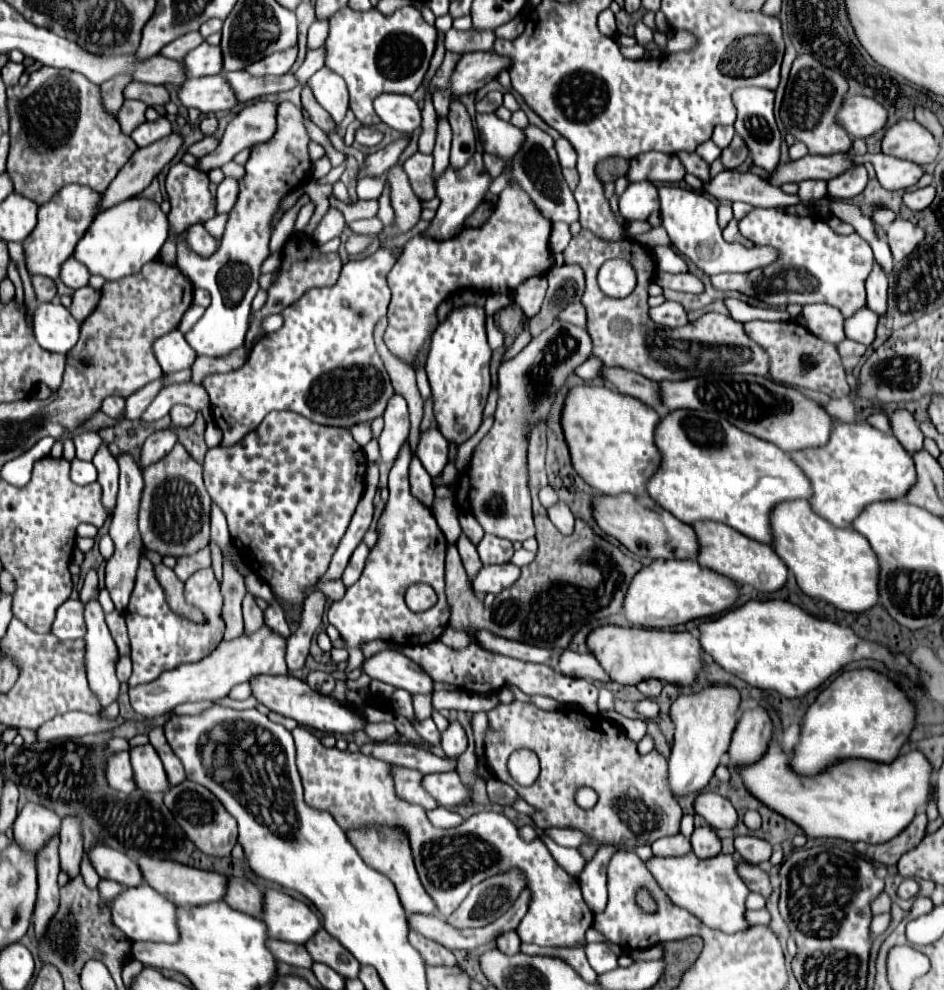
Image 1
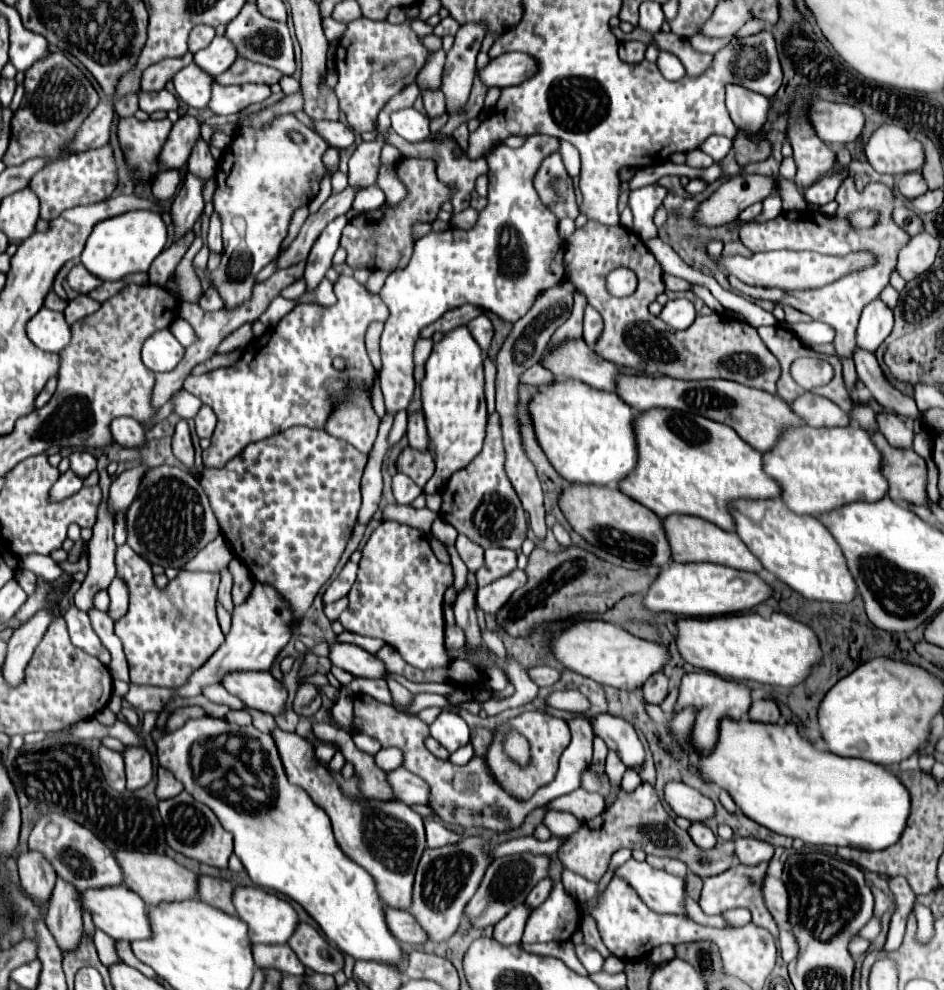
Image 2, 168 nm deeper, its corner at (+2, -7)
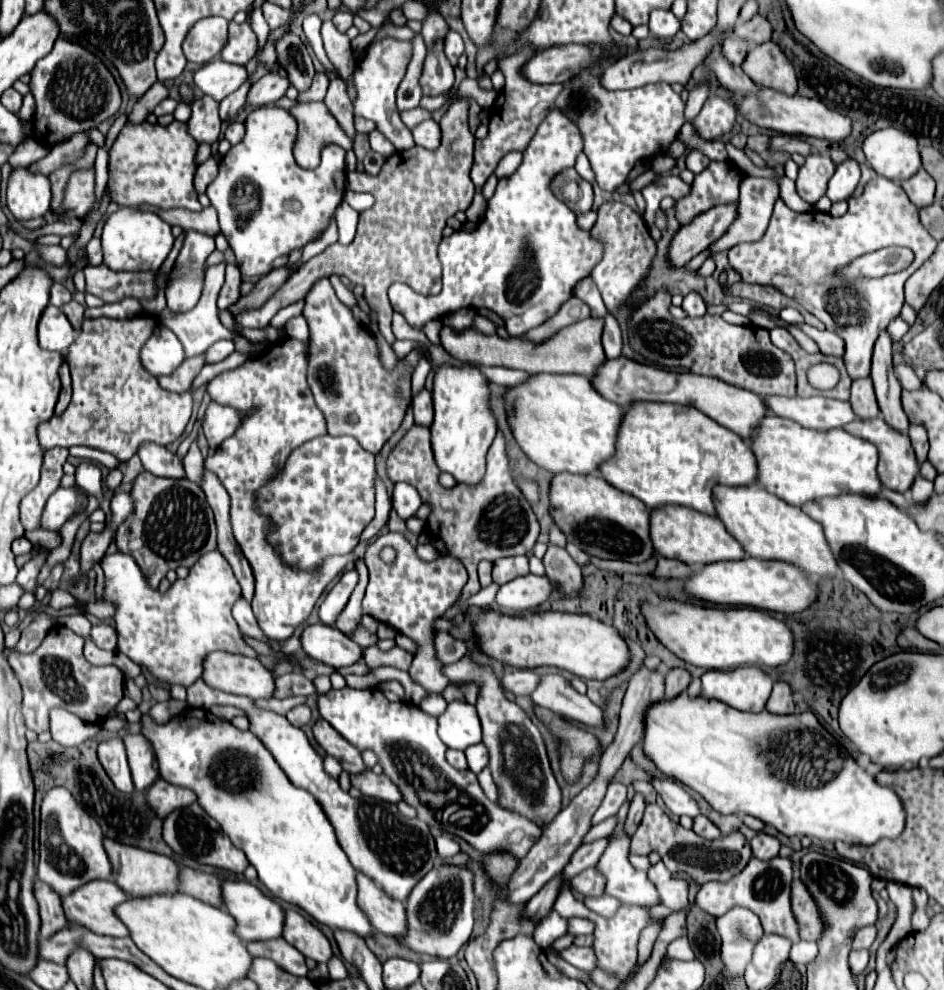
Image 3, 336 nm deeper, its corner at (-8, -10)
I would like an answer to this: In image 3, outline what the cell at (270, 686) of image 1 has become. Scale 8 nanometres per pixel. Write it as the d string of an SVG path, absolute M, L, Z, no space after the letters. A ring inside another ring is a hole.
M212 652L206 656L202 678L210 688L258 698L272 698L274 678L258 658Z

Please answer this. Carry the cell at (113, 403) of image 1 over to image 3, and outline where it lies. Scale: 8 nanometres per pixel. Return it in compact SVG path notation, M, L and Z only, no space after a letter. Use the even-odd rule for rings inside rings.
M146 442L140 446L138 456L148 472L160 478L186 478L184 466L178 456L174 456L168 448Z

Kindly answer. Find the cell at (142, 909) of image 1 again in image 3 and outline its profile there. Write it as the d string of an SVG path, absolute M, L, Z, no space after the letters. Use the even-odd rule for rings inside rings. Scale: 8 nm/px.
M92 880L90 884L78 888L78 892L62 896L62 908L68 922L102 936L122 938L128 936L128 928L112 910L124 900L128 900L128 896L112 880Z

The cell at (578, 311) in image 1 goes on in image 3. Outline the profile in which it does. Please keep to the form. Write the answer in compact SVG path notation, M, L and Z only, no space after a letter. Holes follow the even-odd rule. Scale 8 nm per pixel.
M608 314L606 316L606 326L604 326L604 334L602 334L602 344L604 344L604 352L608 358L618 358L622 354L622 328L618 324L618 320Z

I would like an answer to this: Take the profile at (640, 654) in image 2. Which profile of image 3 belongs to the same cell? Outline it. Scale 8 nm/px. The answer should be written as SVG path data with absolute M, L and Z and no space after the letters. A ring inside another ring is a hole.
M470 606L468 614L472 618L472 628L478 636L480 650L486 656L514 668L556 666L580 678L606 680L608 676L618 674L630 658L628 646L618 630L586 614L532 612L528 616L508 616L478 606Z

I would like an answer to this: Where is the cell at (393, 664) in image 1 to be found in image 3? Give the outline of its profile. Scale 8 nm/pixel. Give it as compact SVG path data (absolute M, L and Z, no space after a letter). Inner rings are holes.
M306 626L300 636L300 644L310 658L320 660L332 668L350 666L362 660L362 648L334 626Z

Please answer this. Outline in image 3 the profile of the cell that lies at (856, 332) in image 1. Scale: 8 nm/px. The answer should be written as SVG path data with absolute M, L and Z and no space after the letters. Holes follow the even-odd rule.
M910 426L910 440L912 440L912 448L918 456L918 462L926 462L926 456L928 456L926 430L922 426Z

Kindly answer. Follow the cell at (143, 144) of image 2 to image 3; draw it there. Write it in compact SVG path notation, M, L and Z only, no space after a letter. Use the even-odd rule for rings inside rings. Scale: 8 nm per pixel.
M174 120L168 126L142 122L138 126L124 126L114 146L110 148L108 162L108 198L110 202L126 208L138 208L150 204L154 208L186 208L202 210L198 194L192 186L196 172L194 138L186 132L186 124Z

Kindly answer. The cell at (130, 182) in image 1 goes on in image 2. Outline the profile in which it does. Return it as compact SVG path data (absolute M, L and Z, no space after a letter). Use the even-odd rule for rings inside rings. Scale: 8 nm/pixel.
M180 117L170 135L168 141L162 147L162 153L158 155L158 165L164 169L180 169L186 161L188 155L192 151L192 145L196 143L196 139L200 137L200 123L196 121L196 117Z

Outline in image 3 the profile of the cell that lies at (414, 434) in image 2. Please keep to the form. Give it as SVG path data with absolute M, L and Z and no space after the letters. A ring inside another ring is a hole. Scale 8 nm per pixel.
M422 388L414 396L412 410L414 410L416 424L422 424L422 426L430 426L432 424L432 394L430 394L430 390Z

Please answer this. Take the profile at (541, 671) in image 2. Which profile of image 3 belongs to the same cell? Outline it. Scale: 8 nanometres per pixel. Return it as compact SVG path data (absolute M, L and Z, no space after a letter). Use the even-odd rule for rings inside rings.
M514 670L512 674L502 676L502 690L514 696L528 696L538 686L540 676L532 670Z

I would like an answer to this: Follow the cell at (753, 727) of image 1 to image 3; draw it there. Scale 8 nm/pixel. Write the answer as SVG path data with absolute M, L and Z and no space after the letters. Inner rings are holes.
M776 682L772 696L766 704L766 710L772 714L794 714L794 700L792 700L792 688L786 682Z

